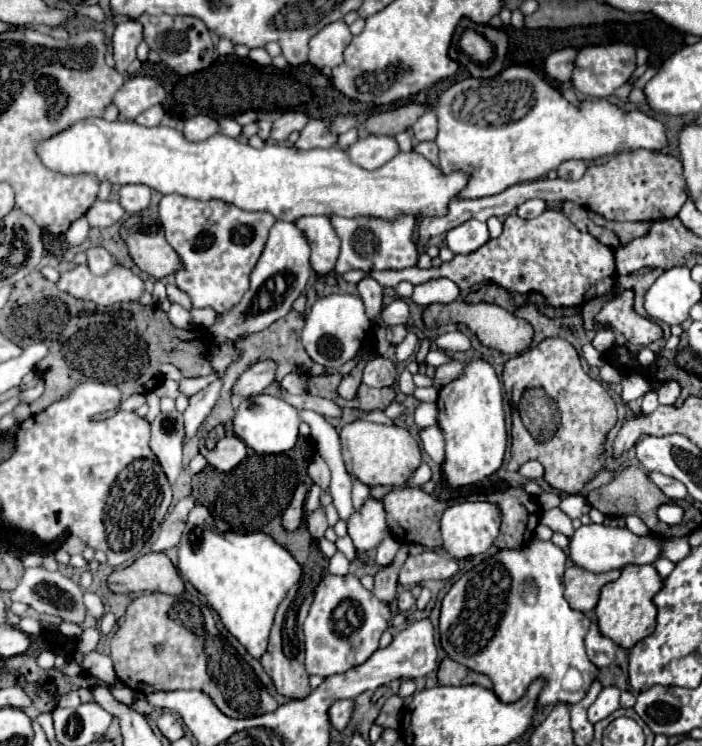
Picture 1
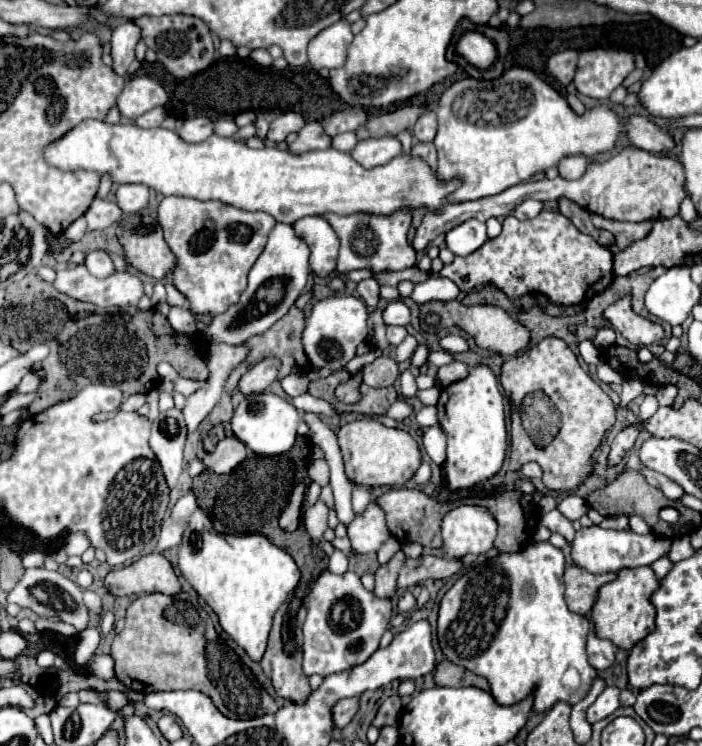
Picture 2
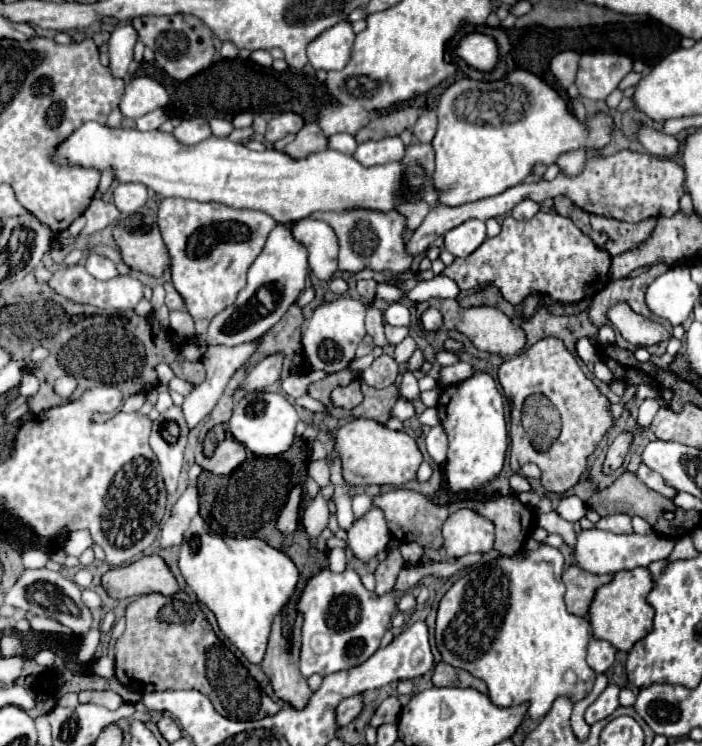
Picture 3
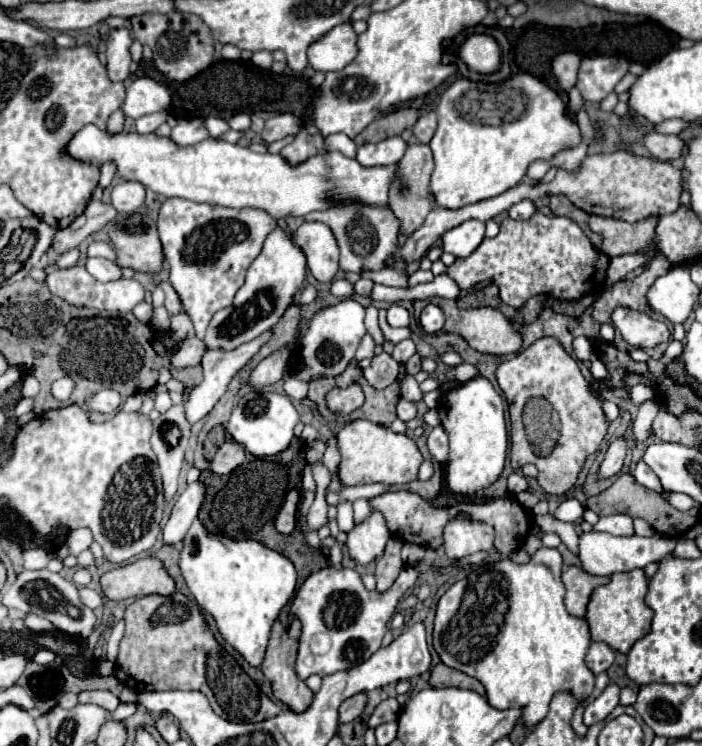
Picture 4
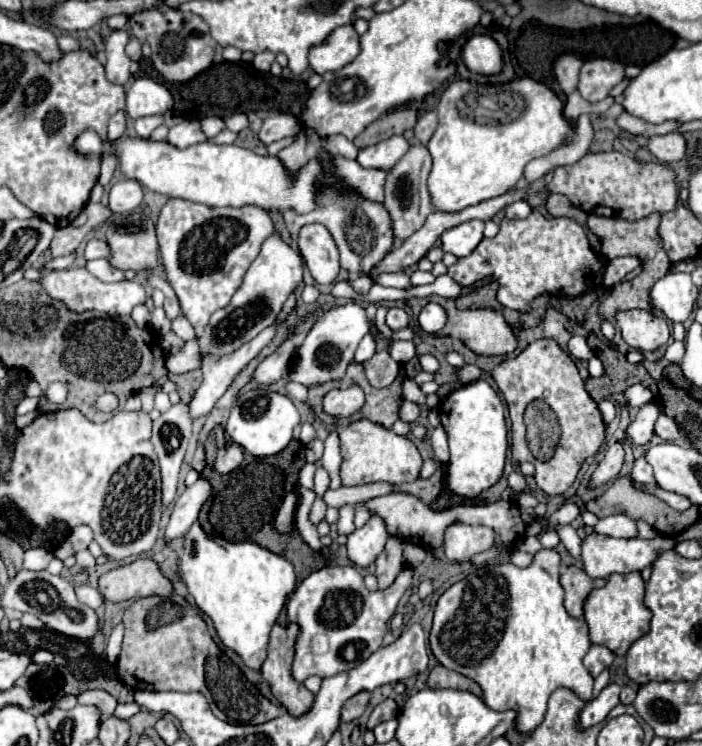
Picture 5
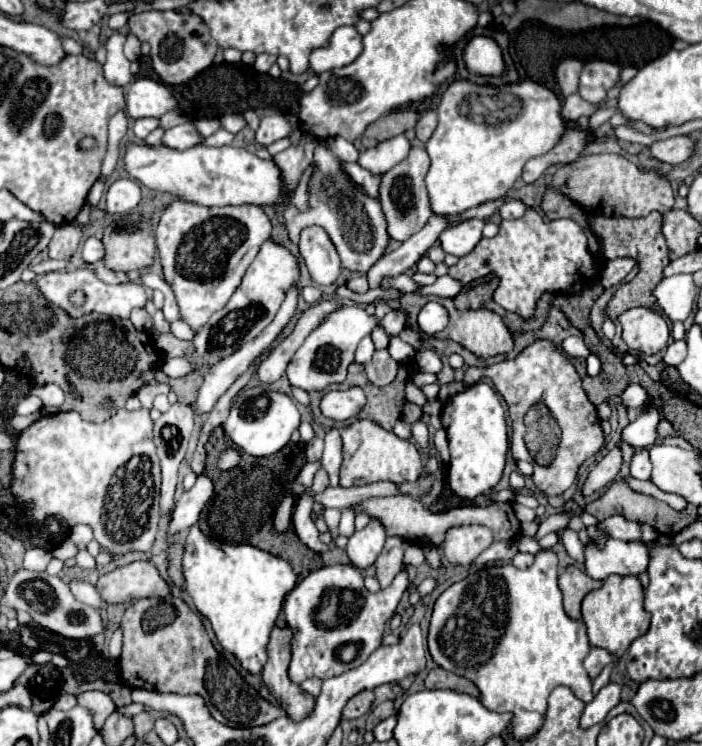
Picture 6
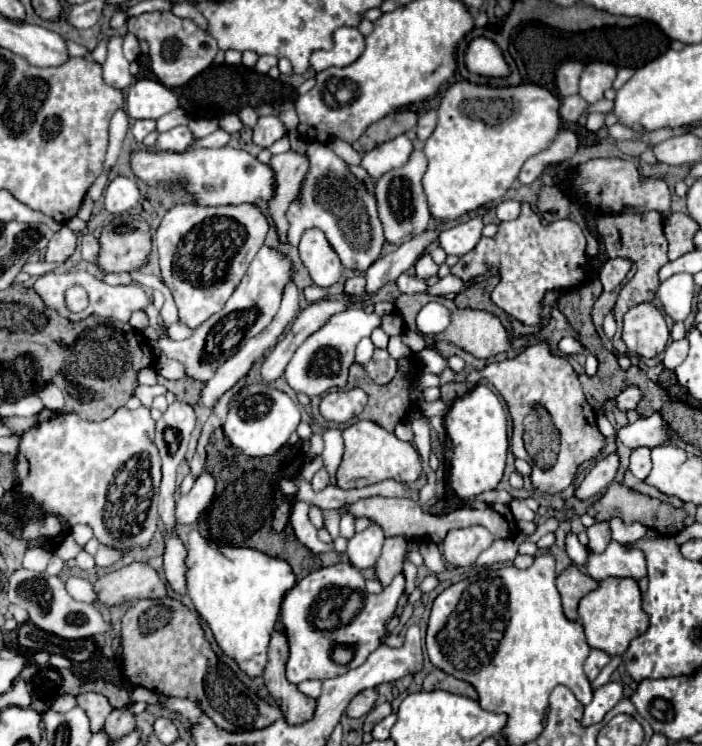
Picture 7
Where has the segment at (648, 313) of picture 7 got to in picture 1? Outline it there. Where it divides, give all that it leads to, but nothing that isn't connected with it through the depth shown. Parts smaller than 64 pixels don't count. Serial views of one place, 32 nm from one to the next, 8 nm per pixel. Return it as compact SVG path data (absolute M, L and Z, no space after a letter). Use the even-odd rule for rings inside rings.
M632 290L622 292L612 302L604 304L600 314L596 316L596 322L618 330L620 334L624 334L628 342L636 346L648 346L650 342L662 338L662 328L652 320L638 316L632 308L632 300L634 300Z

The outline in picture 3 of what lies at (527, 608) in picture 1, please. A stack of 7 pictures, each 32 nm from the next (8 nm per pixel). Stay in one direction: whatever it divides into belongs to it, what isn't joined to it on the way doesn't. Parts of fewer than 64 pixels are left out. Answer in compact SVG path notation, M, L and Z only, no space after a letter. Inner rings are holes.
M540 544L538 550L534 552L526 552L526 558L508 558L508 556L500 556L492 562L486 562L486 564L480 564L476 568L472 568L464 578L460 578L458 582L454 582L454 586L442 596L440 604L438 604L438 616L436 616L436 648L438 652L442 654L442 660L454 668L460 668L460 670L466 670L470 672L472 676L480 678L486 682L488 686L488 698L492 700L492 704L496 704L498 708L508 708L508 706L520 706L520 704L530 704L528 706L528 712L526 716L530 720L538 720L542 716L546 716L546 712L550 710L552 706L552 700L556 696L568 696L572 698L574 702L580 702L582 698L586 698L594 686L594 680L596 680L596 674L592 672L592 668L588 668L586 664L586 648L588 648L588 640L590 640L590 622L586 618L580 618L580 616L572 616L568 610L566 610L566 604L564 604L564 582L562 582L562 570L564 570L564 558L560 554L560 550L552 548L552 546L546 546L546 544ZM566 670L572 670L576 674L576 684L566 684L564 682L564 672Z

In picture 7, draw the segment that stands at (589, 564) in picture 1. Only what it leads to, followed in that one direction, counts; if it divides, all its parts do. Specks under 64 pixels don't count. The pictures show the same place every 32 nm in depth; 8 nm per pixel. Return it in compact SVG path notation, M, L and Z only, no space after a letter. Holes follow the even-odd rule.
M610 542L602 554L592 554L588 560L588 574L594 580L604 578L634 578L640 580L646 576L646 560L640 550L624 550L622 544Z

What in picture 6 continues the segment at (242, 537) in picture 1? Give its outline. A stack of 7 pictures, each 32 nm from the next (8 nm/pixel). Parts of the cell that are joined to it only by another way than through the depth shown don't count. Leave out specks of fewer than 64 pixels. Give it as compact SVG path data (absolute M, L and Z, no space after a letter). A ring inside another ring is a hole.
M196 524L190 528L184 548L186 552L182 564L184 564L186 592L192 596L194 606L202 616L210 620L220 646L230 654L234 654L244 670L248 670L250 674L260 674L262 666L266 664L266 646L270 640L270 632L276 624L276 618L282 610L284 596L296 586L296 574L292 566L286 560L280 560L278 556L272 556L260 548L252 548L250 544L234 546L210 540L200 532Z

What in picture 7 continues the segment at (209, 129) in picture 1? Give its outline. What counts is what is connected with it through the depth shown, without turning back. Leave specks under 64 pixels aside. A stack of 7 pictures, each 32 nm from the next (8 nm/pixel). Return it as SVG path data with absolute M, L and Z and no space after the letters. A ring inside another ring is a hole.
M176 126L164 134L158 136L156 140L156 150L160 152L184 152L188 144L192 144L194 138L188 132L188 126Z

